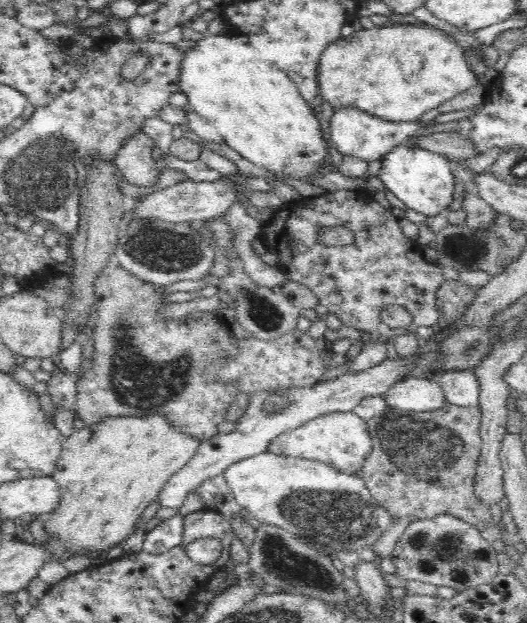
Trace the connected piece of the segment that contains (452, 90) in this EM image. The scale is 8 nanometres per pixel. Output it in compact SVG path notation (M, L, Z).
M395 23L359 29L321 51L316 70L317 101L325 100L333 112L354 108L389 123L414 122L477 82L488 84L488 78L476 78L470 72L462 52L451 36L430 25Z

